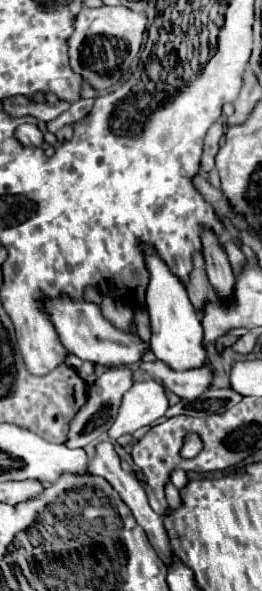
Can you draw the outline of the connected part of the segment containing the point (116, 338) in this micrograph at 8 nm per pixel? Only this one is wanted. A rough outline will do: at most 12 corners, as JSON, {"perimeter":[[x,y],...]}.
{"perimeter":[[90,302],[46,304],[66,350],[106,370],[134,366],[150,344]]}

